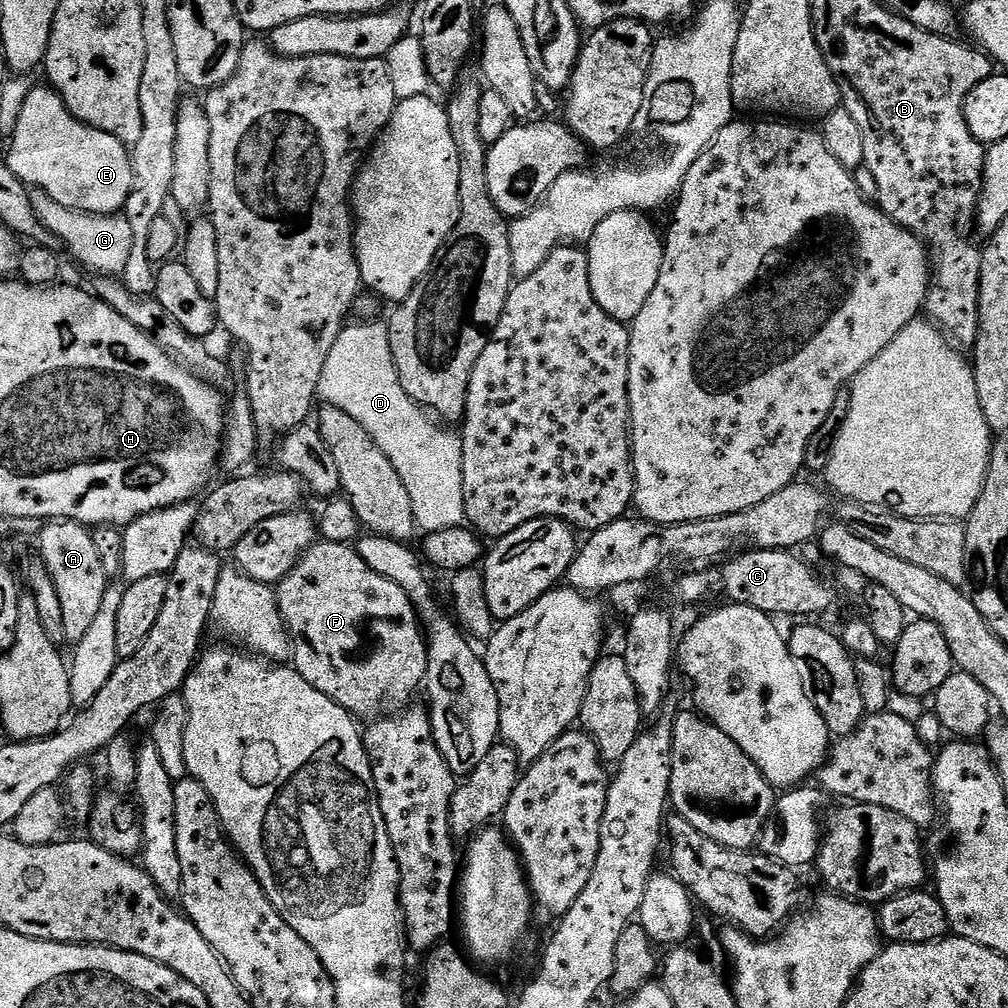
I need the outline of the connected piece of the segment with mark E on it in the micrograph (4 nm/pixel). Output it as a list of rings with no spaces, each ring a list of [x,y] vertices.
[[[43,86],[44,88],[33,87],[25,100],[25,104],[20,108],[16,117],[14,131],[12,136],[12,145],[8,148],[8,157],[6,163],[10,170],[14,170],[14,174],[23,184],[28,185],[29,189],[39,190],[50,194],[50,198],[54,198],[54,202],[58,202],[62,206],[66,206],[75,212],[89,212],[91,216],[115,216],[123,209],[124,203],[128,201],[128,195],[132,193],[132,158],[129,149],[125,147],[122,141],[112,137],[110,134],[103,133],[102,130],[92,128],[89,124],[84,124],[78,118],[74,118],[74,114],[70,114],[70,110],[64,104],[63,98],[57,94],[55,88],[51,86]]]

